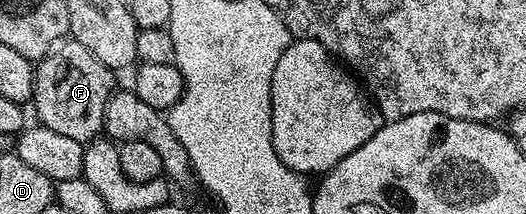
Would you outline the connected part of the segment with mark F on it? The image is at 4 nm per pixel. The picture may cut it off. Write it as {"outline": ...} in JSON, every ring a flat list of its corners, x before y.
{"outline":[[74,38,57,43,43,59,35,64,35,68,36,80,30,103,31,106,36,106,36,115,40,118,37,120,43,126,54,129,54,133,62,133,65,137,70,137,73,141,85,145,91,144,91,139,96,134,99,136,104,129,106,105,114,90,112,70,106,65,102,65,102,61,98,61,94,57,94,53,90,53,90,49,86,49,86,45,82,45]]}

